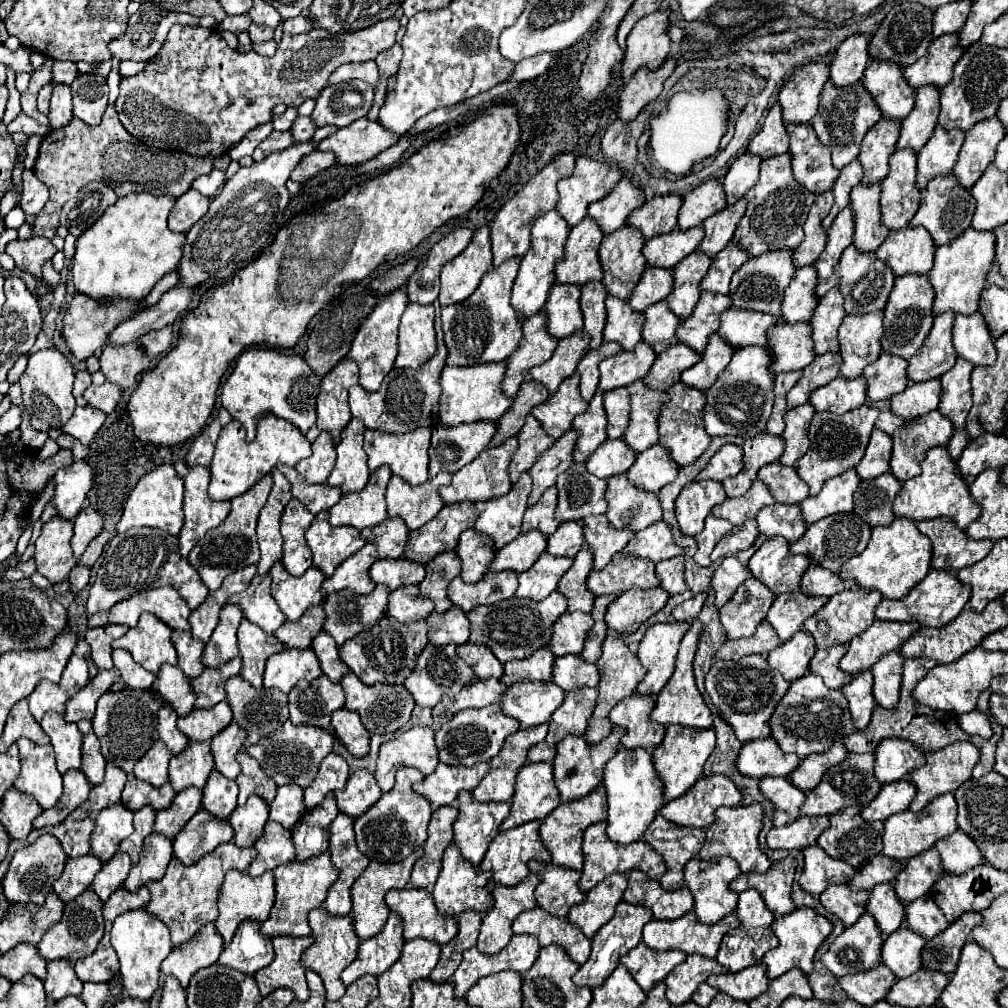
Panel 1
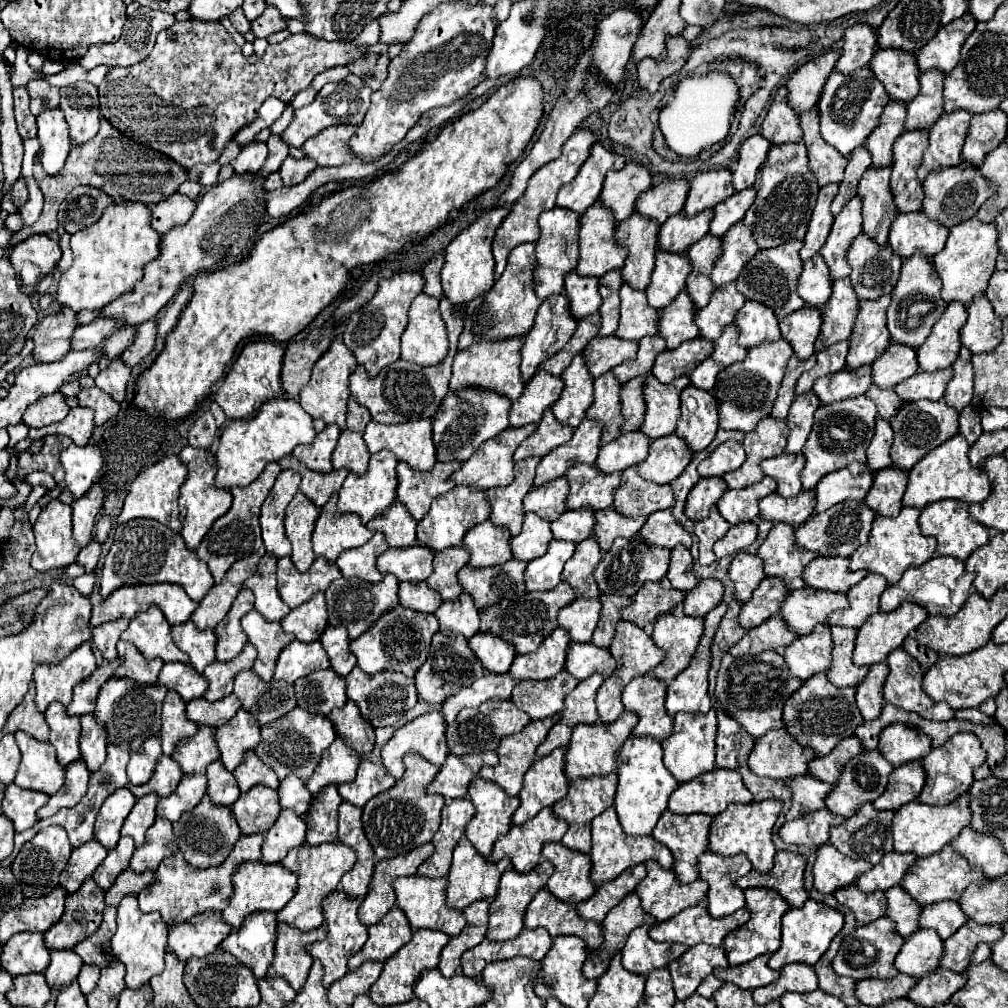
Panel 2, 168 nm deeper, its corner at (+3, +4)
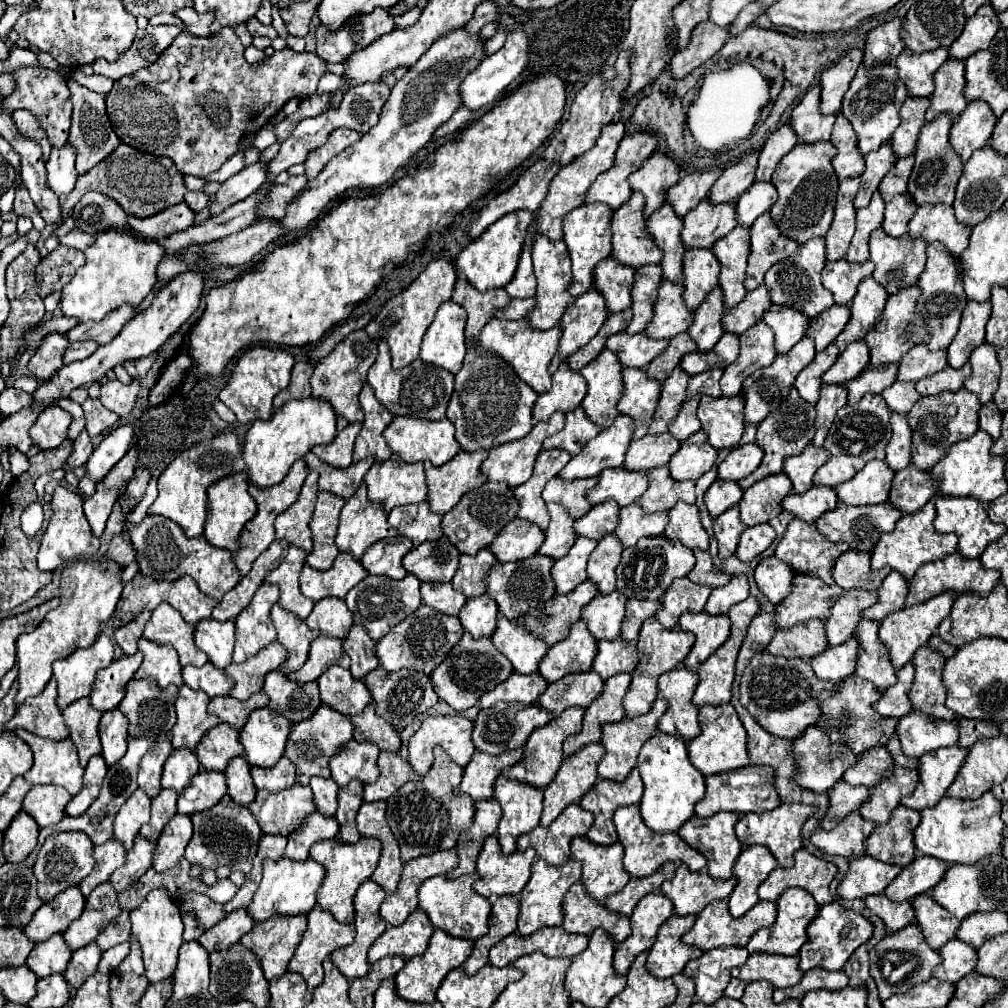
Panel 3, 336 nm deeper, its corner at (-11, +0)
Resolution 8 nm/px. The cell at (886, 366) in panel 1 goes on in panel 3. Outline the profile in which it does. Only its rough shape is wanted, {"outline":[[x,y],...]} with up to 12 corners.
{"outline":[[916,345],[898,363],[898,381],[920,381],[944,369],[946,351]]}

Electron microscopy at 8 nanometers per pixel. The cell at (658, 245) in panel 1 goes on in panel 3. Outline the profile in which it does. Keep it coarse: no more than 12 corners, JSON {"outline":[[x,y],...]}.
{"outline":[[702,201],[684,215],[684,247],[706,247],[736,227],[736,205]]}

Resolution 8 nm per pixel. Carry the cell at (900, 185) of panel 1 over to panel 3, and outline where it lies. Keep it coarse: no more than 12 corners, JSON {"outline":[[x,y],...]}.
{"outline":[[952,117],[920,129],[908,191],[918,207],[952,205],[962,175]]}

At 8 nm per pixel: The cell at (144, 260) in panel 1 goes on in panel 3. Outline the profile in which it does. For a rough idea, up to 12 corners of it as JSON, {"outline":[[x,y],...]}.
{"outline":[[102,231],[60,299],[66,317],[102,321],[156,285],[162,245]]}

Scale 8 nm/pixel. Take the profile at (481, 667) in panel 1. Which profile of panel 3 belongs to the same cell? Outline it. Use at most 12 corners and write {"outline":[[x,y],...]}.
{"outline":[[506,617],[494,647],[516,673],[536,673],[548,647]]}

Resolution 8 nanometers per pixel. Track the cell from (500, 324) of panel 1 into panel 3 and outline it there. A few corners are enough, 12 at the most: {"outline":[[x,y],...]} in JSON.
{"outline":[[536,237],[532,329],[552,329],[574,301],[564,241]]}

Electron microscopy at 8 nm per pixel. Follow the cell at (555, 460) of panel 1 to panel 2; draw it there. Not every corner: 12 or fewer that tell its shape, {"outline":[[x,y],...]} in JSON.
{"outline":[[584,419],[536,469],[540,487],[576,463],[594,465],[602,421]]}

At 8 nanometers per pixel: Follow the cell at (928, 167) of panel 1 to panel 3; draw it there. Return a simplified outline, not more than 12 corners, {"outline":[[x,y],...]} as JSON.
{"outline":[[982,101],[968,103],[950,129],[962,163],[988,145],[996,117]]}

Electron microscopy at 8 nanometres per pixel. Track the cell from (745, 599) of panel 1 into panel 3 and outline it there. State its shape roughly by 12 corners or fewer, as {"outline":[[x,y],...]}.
{"outline":[[804,573],[792,579],[792,593],[776,605],[776,629],[828,617],[828,587]]}

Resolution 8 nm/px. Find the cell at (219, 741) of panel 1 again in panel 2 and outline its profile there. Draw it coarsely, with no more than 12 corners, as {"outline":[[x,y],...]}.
{"outline":[[238,709],[216,729],[224,767],[234,771],[260,739],[258,719]]}

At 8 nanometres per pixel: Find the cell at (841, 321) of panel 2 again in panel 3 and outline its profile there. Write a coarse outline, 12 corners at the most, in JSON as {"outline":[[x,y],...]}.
{"outline":[[872,277],[848,305],[850,321],[834,341],[840,351],[880,321],[888,293]]}

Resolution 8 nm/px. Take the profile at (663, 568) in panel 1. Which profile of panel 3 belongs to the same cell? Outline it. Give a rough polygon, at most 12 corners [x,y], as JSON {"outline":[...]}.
{"outline":[[694,551],[696,565],[688,579],[708,587],[722,587],[730,575],[714,571],[708,551]]}

